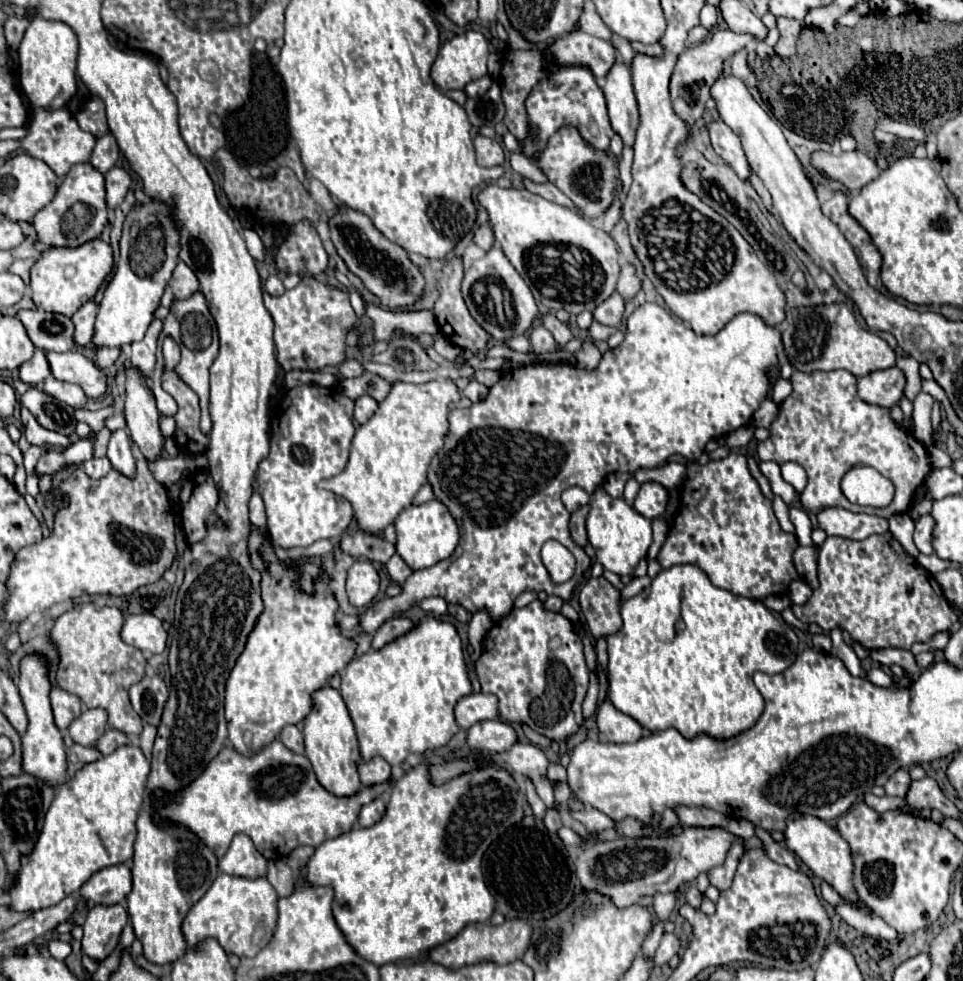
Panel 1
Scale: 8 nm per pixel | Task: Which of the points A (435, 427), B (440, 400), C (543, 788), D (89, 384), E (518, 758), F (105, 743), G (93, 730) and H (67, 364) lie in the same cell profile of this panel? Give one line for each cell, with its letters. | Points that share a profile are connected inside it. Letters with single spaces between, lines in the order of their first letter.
A B
C E
D H
F
G

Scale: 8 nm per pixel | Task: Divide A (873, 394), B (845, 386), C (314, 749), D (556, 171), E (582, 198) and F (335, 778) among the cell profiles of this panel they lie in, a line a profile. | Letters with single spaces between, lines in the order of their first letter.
A
B
C F
D E

